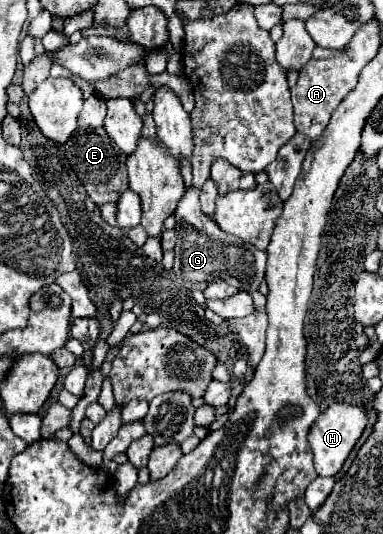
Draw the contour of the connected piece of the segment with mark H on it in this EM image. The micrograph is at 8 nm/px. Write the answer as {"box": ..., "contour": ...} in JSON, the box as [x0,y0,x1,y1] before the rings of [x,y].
{"box":[309,402,367,476],"contour":[[[335,402],[325,412],[321,412],[321,416],[313,422],[313,426],[309,430],[309,444],[311,444],[311,450],[313,450],[315,470],[317,470],[319,476],[335,476],[341,470],[349,452],[353,450],[359,436],[363,434],[365,424],[367,424],[365,412],[359,406],[353,406],[353,404]]]}

